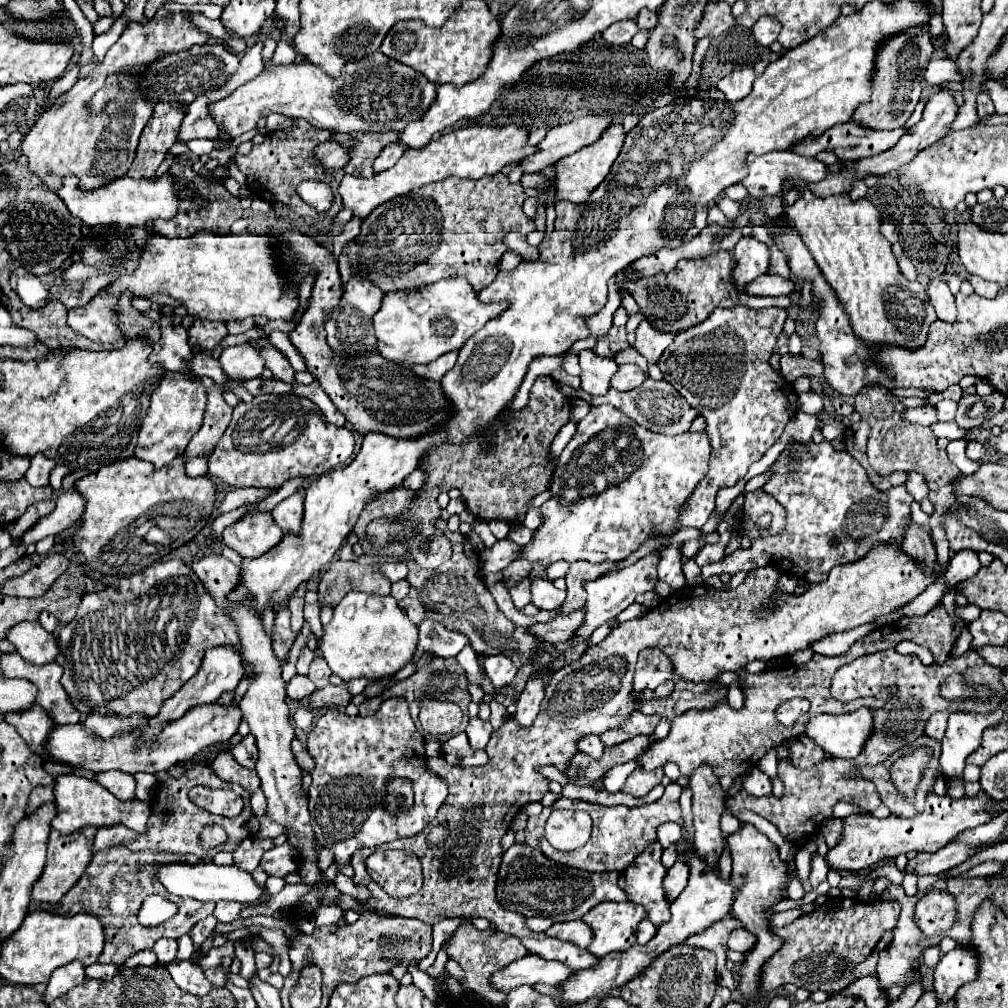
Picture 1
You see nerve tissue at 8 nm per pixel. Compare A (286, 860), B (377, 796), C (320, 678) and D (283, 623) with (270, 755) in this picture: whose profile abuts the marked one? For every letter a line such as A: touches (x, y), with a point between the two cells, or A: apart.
A: touches (295, 853)
B: touches (310, 821)
C: apart
D: touches (274, 652)

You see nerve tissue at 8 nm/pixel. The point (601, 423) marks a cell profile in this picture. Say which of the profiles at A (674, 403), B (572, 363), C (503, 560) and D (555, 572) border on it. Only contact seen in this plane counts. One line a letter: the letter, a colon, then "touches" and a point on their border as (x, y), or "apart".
A: touches (620, 412)
B: apart
C: touches (512, 559)
D: touches (557, 562)

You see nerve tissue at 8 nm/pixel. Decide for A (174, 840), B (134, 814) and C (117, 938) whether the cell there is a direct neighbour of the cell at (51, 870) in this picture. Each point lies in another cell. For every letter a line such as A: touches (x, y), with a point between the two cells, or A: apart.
A: touches (93, 841)
B: touches (74, 832)
C: touches (77, 880)

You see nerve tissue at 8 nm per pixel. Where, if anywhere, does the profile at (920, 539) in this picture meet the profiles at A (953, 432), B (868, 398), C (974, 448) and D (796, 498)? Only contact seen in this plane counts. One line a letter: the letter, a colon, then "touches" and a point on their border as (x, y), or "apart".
A: apart
B: touches (936, 553)
C: apart
D: touches (905, 534)

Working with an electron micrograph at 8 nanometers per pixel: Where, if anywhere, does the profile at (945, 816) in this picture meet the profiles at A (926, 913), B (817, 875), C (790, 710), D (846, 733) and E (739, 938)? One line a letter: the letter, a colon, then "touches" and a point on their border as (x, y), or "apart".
A: apart
B: touches (826, 862)
C: apart
D: apart
E: apart

